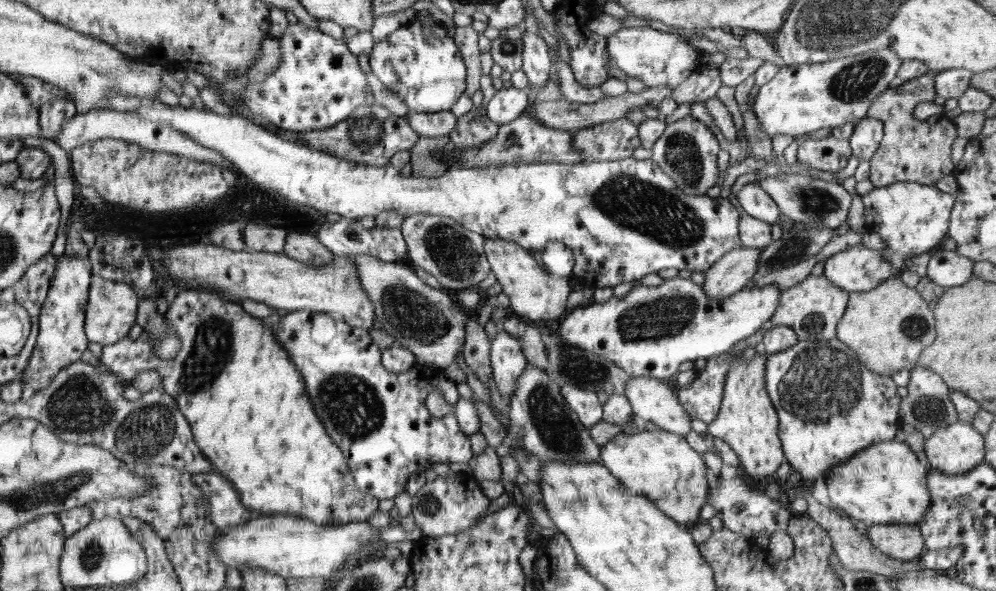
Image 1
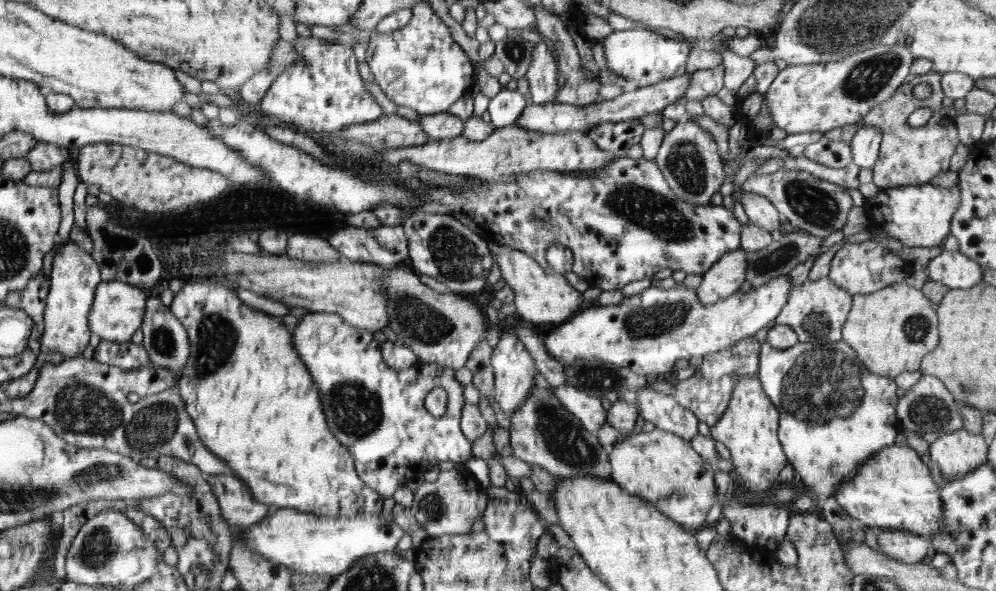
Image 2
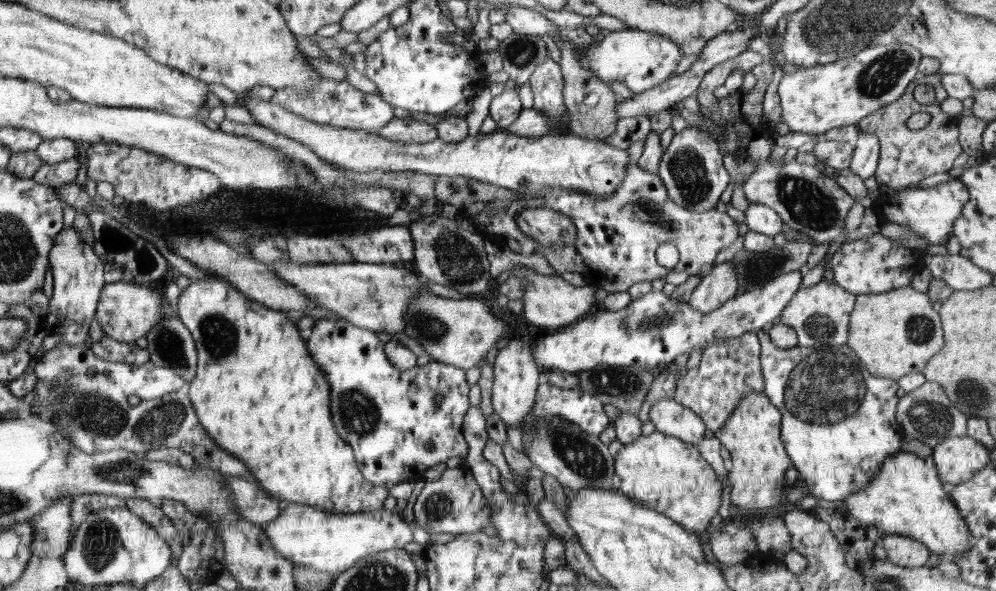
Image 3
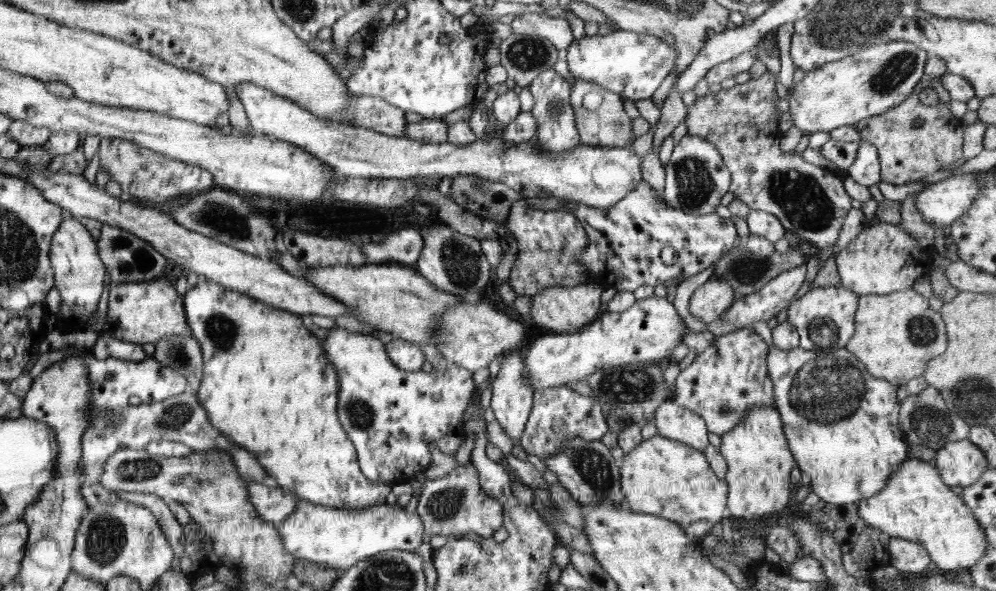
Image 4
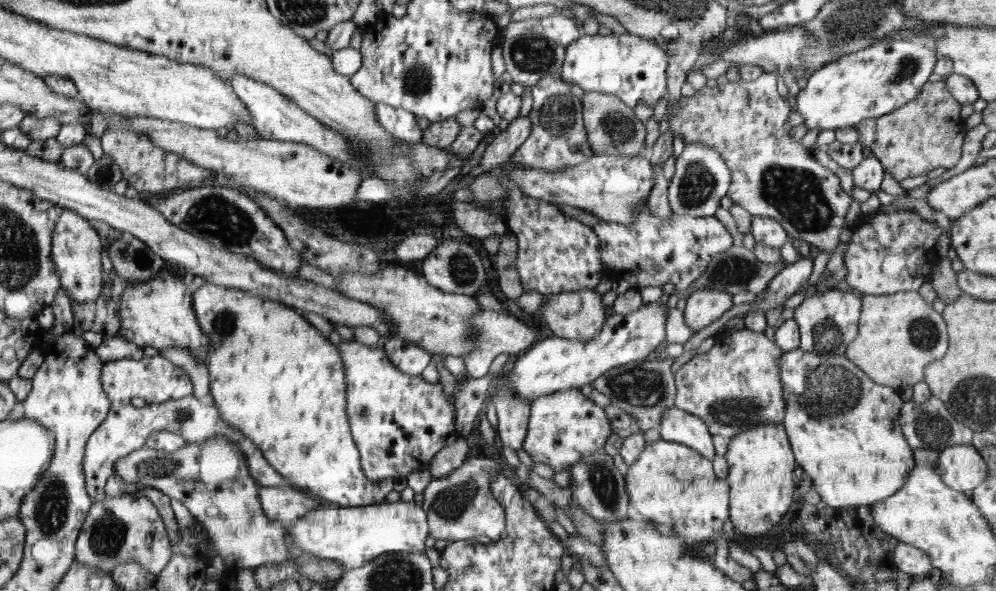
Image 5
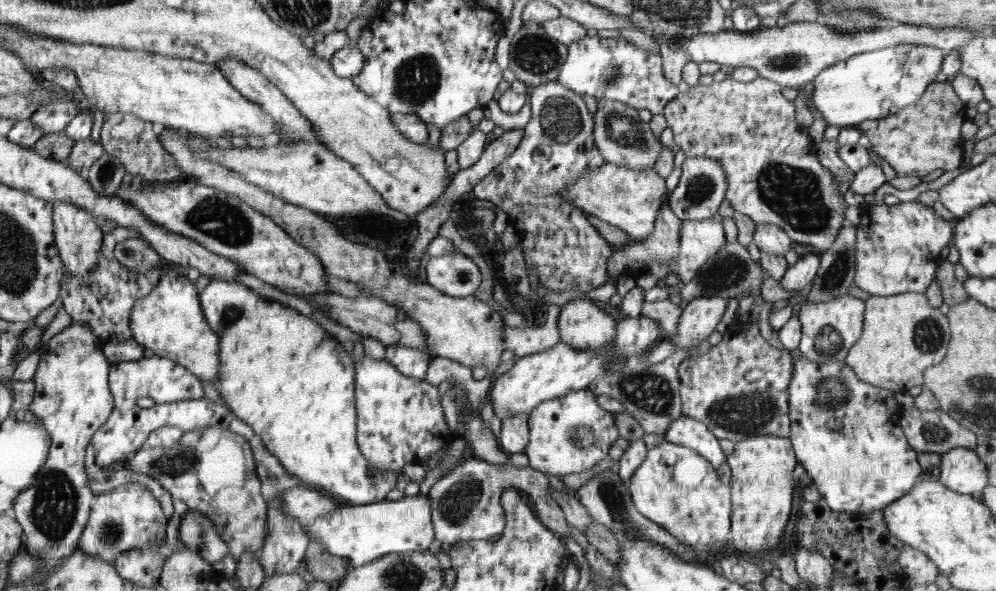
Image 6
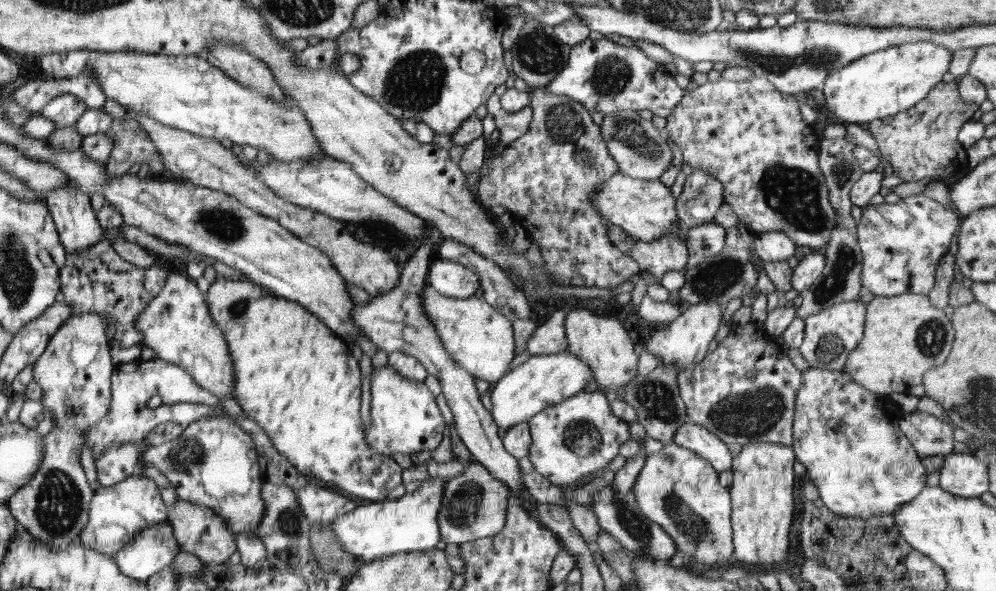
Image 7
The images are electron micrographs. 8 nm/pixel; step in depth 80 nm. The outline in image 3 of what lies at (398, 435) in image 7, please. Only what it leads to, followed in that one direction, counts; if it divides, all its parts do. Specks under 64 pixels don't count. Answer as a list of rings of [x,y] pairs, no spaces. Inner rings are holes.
[[[321,318],[316,319],[312,332],[308,338],[305,339],[307,348],[309,348],[310,356],[314,358],[314,363],[324,371],[326,380],[330,385],[330,406],[332,408],[332,415],[334,421],[334,428],[337,429],[337,433],[353,447],[353,452],[356,454],[356,461],[358,468],[364,474],[366,480],[370,481],[374,486],[381,486],[382,488],[392,488],[397,484],[400,484],[402,480],[410,478],[412,474],[416,472],[425,472],[426,469],[438,464],[439,462],[446,462],[448,458],[454,458],[454,456],[466,456],[469,453],[469,446],[465,436],[463,435],[463,420],[467,410],[471,407],[468,401],[468,392],[470,392],[470,385],[466,381],[466,372],[460,368],[455,368],[453,365],[443,364],[437,361],[431,361],[425,366],[414,366],[407,370],[396,369],[386,356],[384,352],[384,343],[378,339],[376,332],[370,329],[360,328],[356,325],[350,324],[350,321],[346,319],[329,319]],[[436,394],[442,394],[444,399],[442,403],[436,408],[434,403],[434,396]]]

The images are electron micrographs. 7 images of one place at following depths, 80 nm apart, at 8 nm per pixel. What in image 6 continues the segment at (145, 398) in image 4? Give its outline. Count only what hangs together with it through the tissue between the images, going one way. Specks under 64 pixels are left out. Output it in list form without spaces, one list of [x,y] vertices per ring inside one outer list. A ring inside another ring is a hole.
[[[153,355],[141,360],[120,362],[114,364],[110,376],[110,387],[113,393],[113,412],[104,426],[94,434],[85,455],[85,471],[96,490],[104,488],[104,484],[113,470],[113,463],[122,458],[129,458],[138,449],[146,446],[145,440],[158,427],[178,428],[183,432],[198,432],[211,425],[224,425],[232,432],[236,432],[249,441],[257,465],[257,477],[261,482],[261,492],[265,498],[292,487],[302,486],[299,478],[292,476],[280,464],[280,461],[264,446],[260,437],[249,424],[234,416],[232,409],[227,405],[218,406],[214,401],[206,400],[203,396],[203,383],[188,369],[183,368],[177,361]],[[138,398],[152,398],[155,406],[140,408],[136,406]]]

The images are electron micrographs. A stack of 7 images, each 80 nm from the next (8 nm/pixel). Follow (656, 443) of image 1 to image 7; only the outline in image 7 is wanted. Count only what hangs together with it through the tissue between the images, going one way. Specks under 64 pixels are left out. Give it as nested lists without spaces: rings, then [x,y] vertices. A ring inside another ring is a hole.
[[[674,442],[648,455],[632,488],[638,509],[646,518],[659,524],[676,543],[677,550],[702,564],[719,564],[721,568],[731,564],[733,528],[731,527],[731,494],[728,487],[720,484],[716,469],[701,456]]]

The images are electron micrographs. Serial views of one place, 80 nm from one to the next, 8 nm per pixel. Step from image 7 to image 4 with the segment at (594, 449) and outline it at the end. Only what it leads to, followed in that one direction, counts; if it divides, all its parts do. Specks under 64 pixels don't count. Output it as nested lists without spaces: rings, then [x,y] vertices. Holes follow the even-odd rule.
[[[565,386],[536,389],[531,413],[519,443],[528,453],[544,460],[559,453],[568,439],[582,437],[585,441],[600,441],[602,436],[610,433],[606,419],[596,397],[580,395]]]

